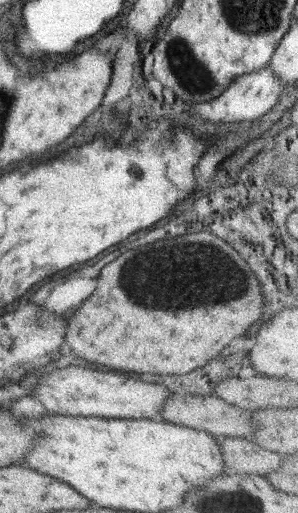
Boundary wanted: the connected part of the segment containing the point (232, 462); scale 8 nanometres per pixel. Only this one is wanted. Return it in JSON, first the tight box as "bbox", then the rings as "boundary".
{"bbox":[218,437,281,476],"boundary":[[[225,437],[220,438],[218,444],[229,472],[265,476],[281,467],[281,459],[277,459],[277,455],[268,454],[251,438]]]}

